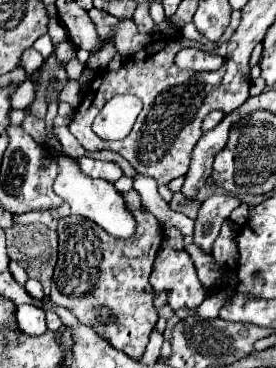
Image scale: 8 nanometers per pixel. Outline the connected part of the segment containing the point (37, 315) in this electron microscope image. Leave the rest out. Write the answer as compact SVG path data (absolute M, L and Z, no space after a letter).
M20 305L18 307L18 327L28 335L44 335L48 331L44 311L36 305Z

